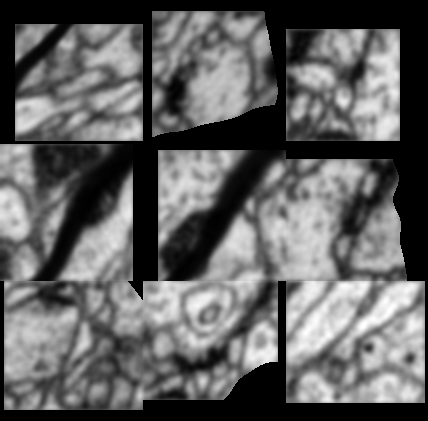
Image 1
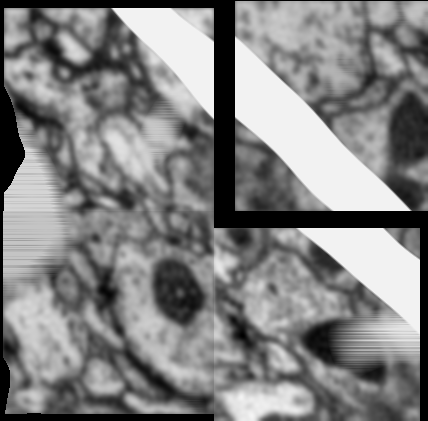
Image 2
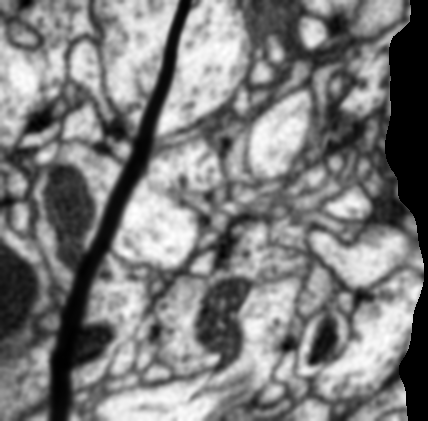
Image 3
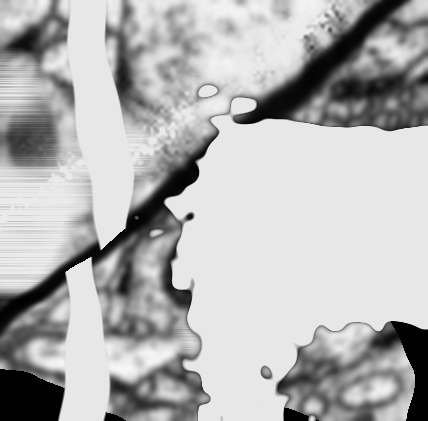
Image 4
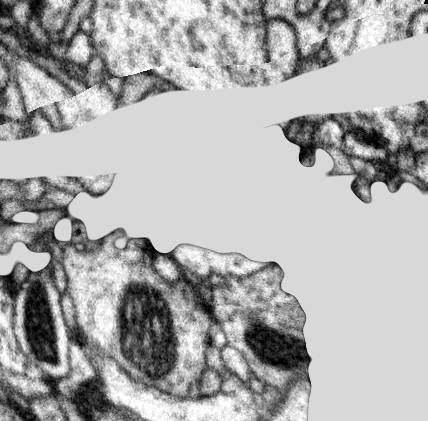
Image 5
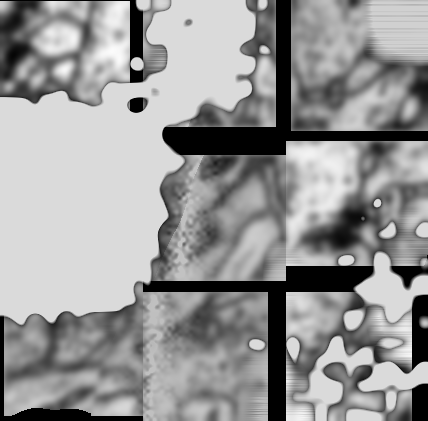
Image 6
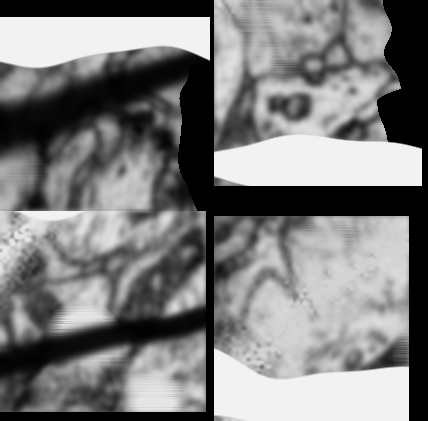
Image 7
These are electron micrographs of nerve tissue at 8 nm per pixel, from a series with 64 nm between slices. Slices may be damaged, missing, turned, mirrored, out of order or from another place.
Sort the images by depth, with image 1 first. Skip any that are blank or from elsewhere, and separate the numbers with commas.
1, 6, 7, 2, 4, 3, 5

